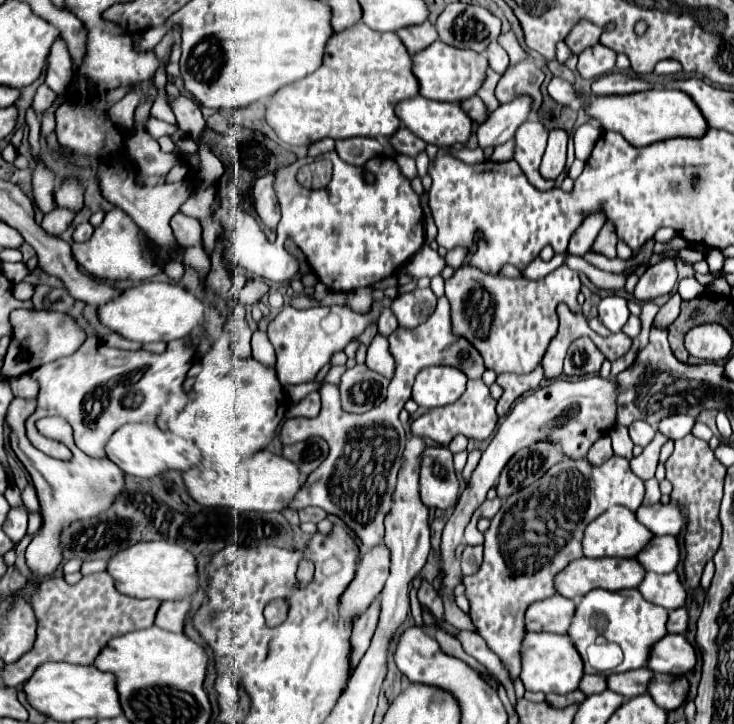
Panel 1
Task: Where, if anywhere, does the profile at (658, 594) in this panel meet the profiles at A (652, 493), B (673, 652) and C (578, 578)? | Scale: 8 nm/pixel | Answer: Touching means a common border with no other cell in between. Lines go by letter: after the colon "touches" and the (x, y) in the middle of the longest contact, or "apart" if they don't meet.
A: apart
B: apart
C: touches (642, 580)

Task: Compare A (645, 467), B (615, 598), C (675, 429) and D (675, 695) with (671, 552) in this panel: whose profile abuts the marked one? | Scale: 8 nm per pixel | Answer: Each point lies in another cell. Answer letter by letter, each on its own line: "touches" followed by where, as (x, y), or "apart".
A: apart
B: apart
C: apart
D: apart

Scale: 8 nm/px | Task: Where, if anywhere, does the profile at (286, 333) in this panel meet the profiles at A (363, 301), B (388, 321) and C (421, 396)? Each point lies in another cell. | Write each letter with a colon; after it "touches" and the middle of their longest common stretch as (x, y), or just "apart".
A: touches (358, 310)
B: touches (381, 314)
C: apart

